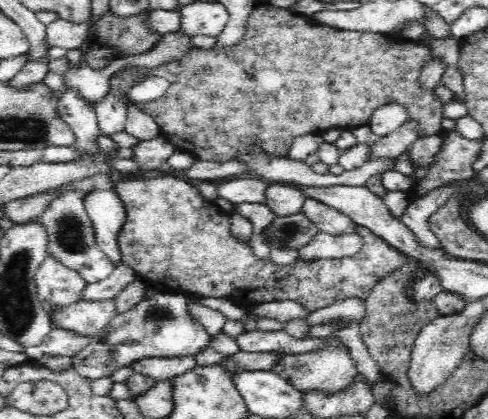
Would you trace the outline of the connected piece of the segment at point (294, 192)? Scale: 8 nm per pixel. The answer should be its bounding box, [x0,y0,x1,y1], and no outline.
[265,182,306,216]

